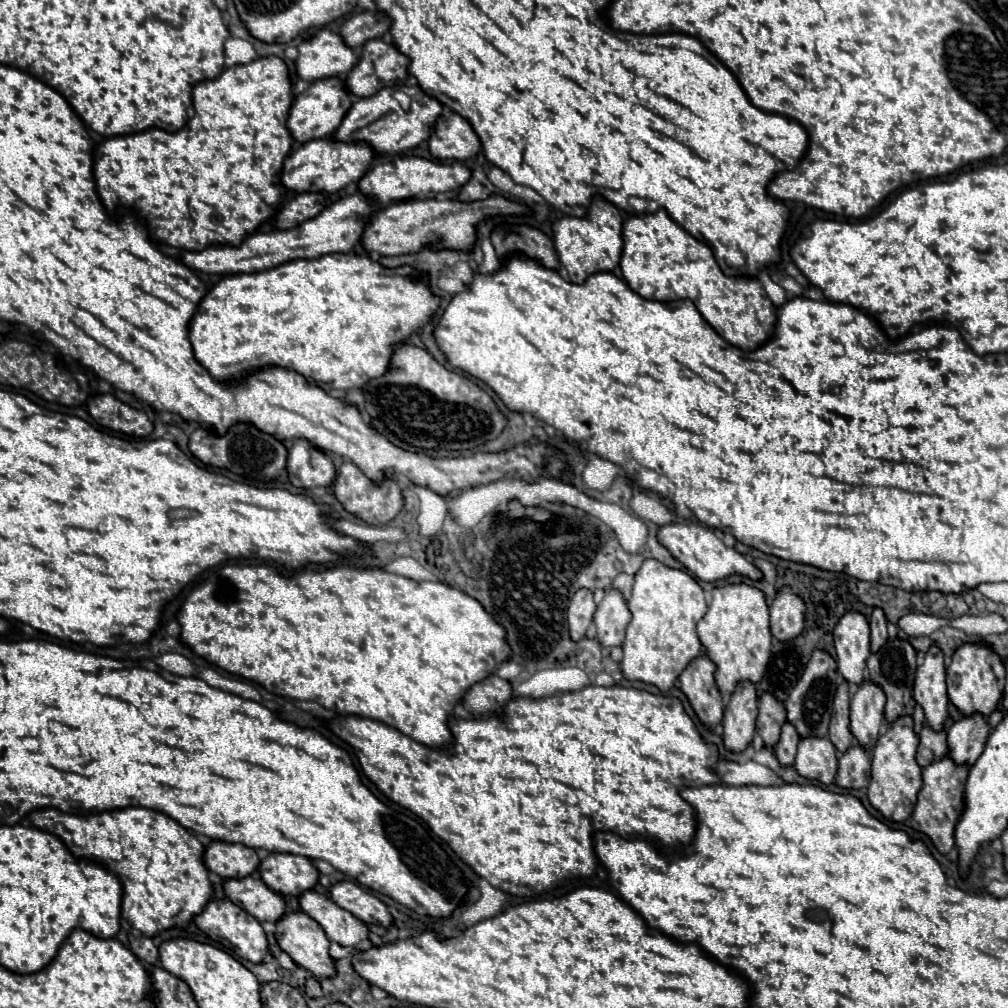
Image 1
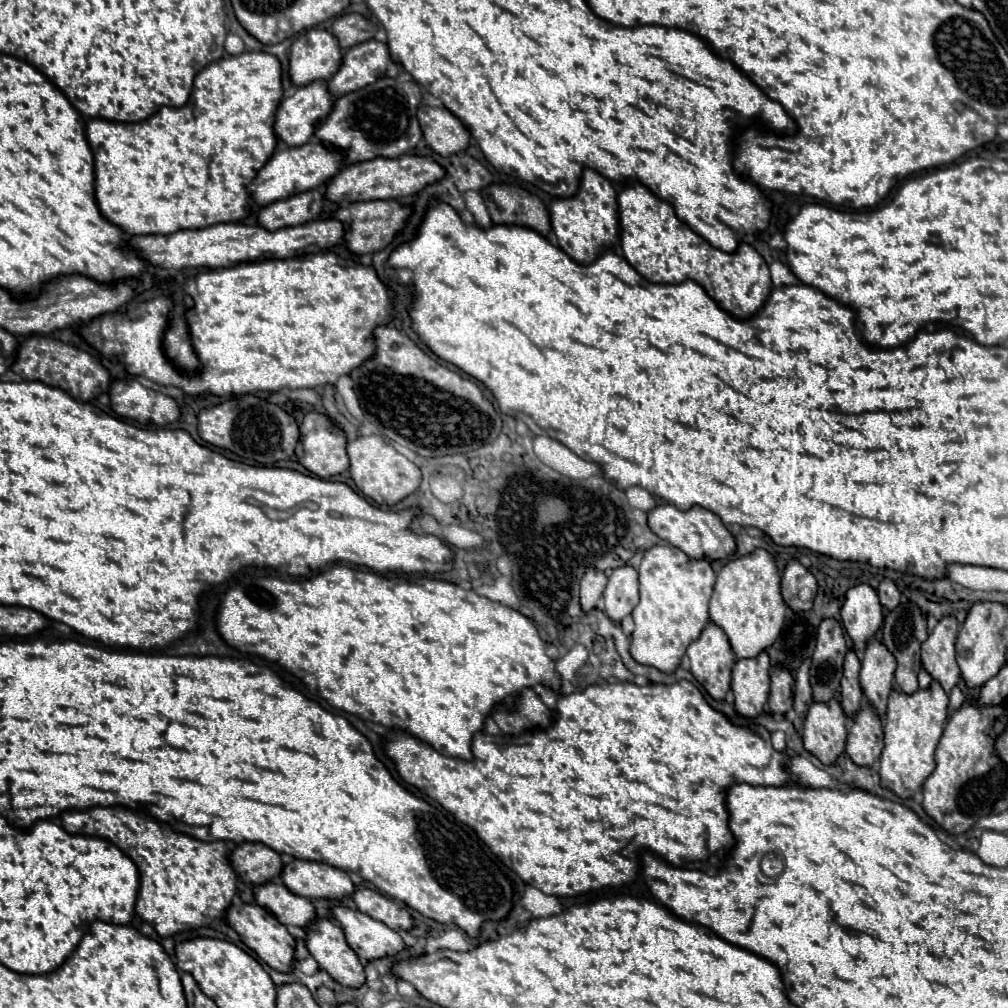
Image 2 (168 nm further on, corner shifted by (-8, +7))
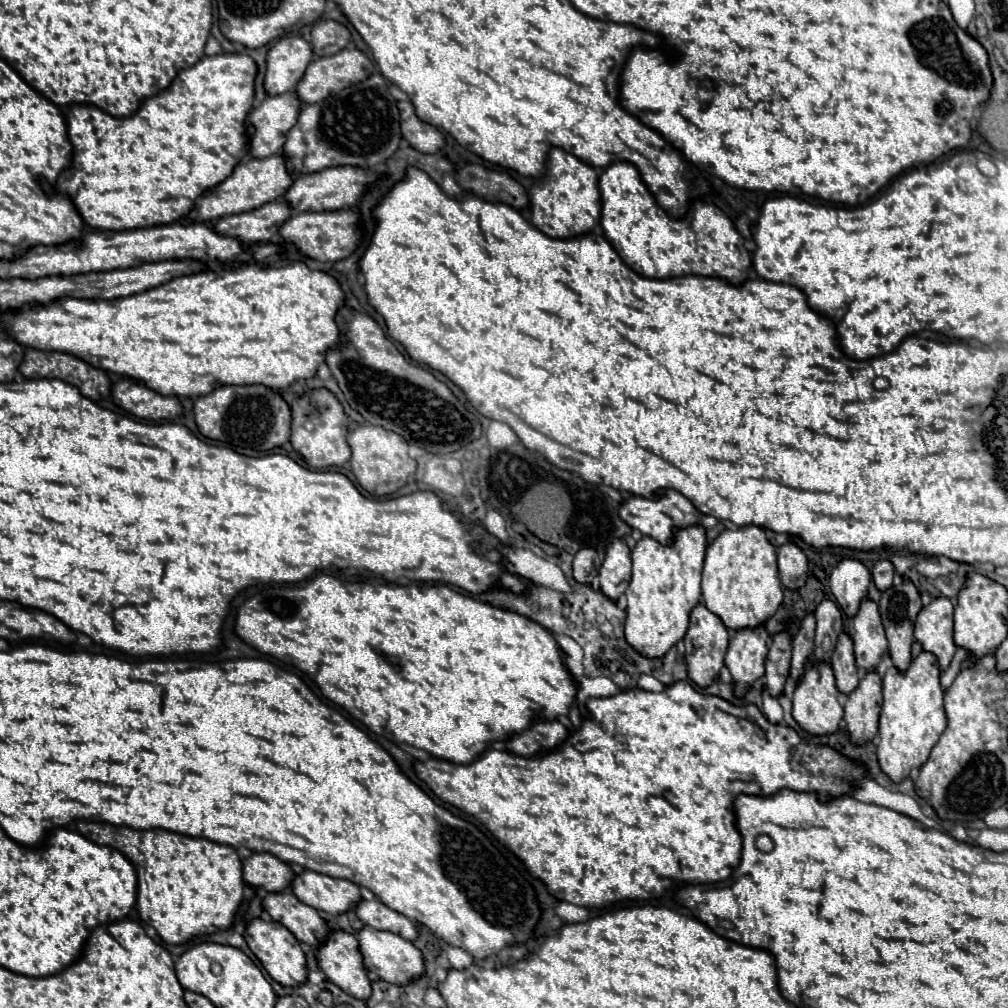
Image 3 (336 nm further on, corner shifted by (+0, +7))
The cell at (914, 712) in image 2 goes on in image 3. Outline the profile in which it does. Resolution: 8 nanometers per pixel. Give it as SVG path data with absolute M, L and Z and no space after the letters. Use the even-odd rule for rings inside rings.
M922 651L918 657L912 659L910 667L906 671L898 671L896 667L886 669L884 675L884 703L882 703L882 713L880 713L880 737L878 737L878 763L882 771L892 779L892 781L902 781L904 777L910 775L912 767L924 765L928 759L932 747L940 739L940 733L946 729L946 713L944 713L944 691L940 687L940 665L934 653Z

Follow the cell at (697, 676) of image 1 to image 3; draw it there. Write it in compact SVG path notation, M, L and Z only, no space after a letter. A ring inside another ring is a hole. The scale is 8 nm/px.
M698 603L692 613L690 613L690 627L686 631L684 643L686 643L686 665L688 665L688 673L690 679L698 685L698 687L706 687L714 681L714 677L720 673L722 665L724 665L724 655L728 649L728 629L726 625L720 621L720 617L716 617L712 611L706 609L704 603Z

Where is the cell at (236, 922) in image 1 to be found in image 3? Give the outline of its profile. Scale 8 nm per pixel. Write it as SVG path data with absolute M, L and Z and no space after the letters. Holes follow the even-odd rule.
M256 919L248 925L246 933L244 933L244 939L248 943L248 947L252 949L252 953L260 959L262 967L268 971L268 975L286 985L286 987L298 987L298 985L304 985L308 979L308 969L306 969L306 955L300 947L300 941L280 923L276 921L264 921L264 919Z

